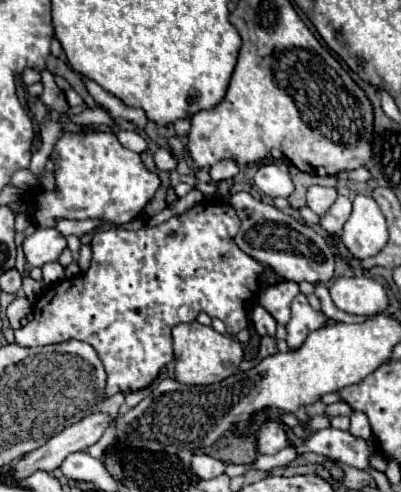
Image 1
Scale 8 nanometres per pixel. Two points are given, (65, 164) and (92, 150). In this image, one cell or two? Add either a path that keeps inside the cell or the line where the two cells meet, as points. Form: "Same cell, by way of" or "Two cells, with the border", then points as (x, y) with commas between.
Same cell, by way of (89, 163)

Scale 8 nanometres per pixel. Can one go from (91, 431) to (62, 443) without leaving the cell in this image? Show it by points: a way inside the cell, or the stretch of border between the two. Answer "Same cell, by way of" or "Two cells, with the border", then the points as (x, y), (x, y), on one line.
Same cell, by way of (77, 434)

